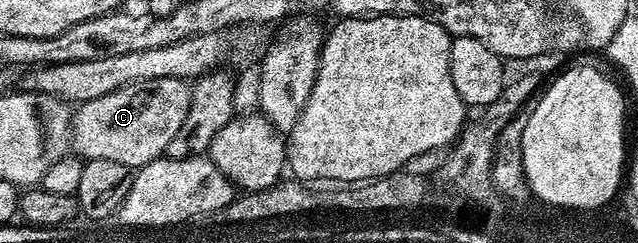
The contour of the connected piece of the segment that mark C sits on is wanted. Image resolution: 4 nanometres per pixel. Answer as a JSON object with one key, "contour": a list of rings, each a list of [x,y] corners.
{"contour":[[[181,77],[159,81],[137,81],[120,87],[100,99],[83,101],[70,118],[72,149],[86,161],[110,159],[126,165],[131,171],[152,163],[165,154],[168,143],[180,131],[184,115],[188,115],[191,86]]]}

